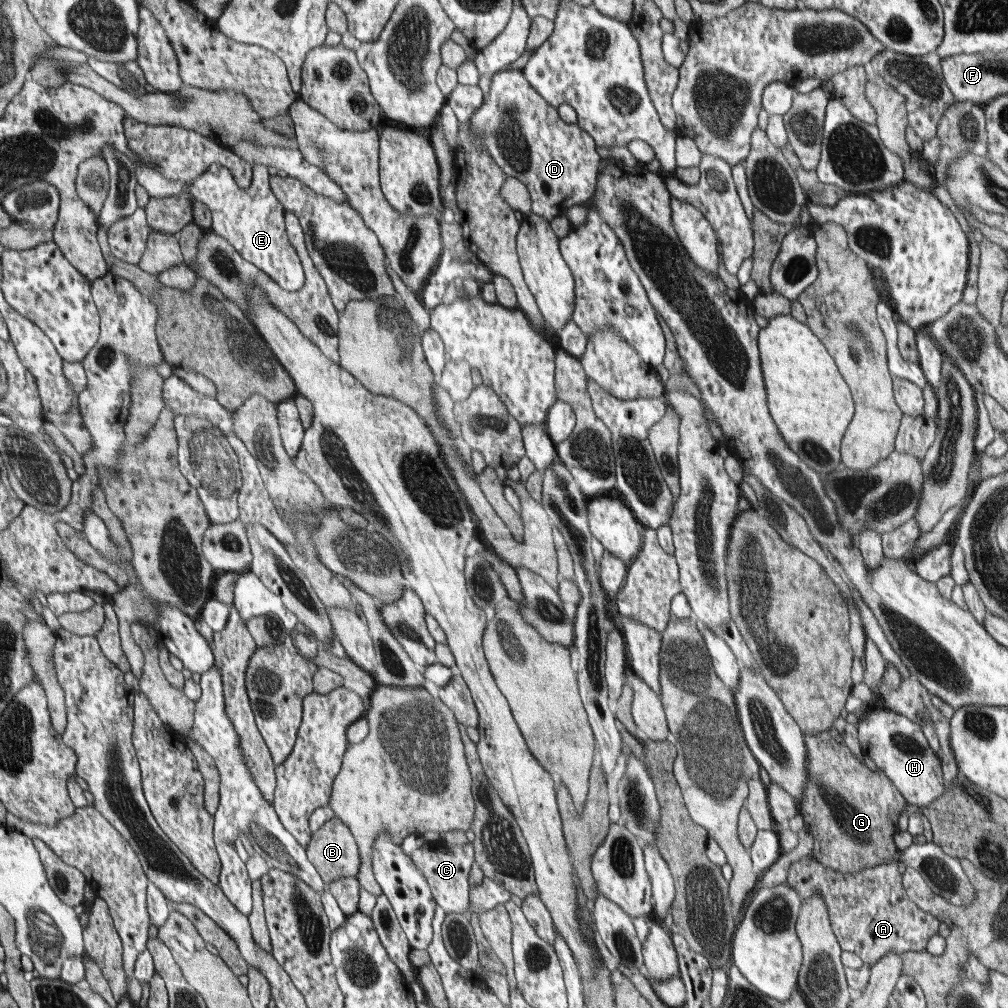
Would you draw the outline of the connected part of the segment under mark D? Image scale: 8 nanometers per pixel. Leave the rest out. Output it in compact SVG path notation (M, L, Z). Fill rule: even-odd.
M502 69L496 74L491 76L490 90L486 94L486 98L483 98L483 103L477 108L475 113L471 116L469 120L471 122L471 128L473 129L473 134L479 136L481 134L481 144L485 146L485 150L489 152L489 155L493 158L493 161L507 174L508 177L520 180L529 192L532 194L532 212L551 221L553 218L559 217L568 211L570 207L578 205L581 202L587 201L593 198L595 194L594 188L597 187L597 178L599 177L599 165L601 164L602 156L597 151L596 141L593 136L590 136L589 132L586 132L577 123L568 124L560 119L558 115L557 108L554 108L531 84L526 78L523 69L513 70L513 69Z

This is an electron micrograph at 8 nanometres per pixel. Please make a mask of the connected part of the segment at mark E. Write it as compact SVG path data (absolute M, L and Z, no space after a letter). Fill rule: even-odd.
M220 163L211 164L192 185L186 185L184 181L170 181L157 170L146 167L138 167L136 174L138 185L146 188L150 197L169 197L187 192L194 201L207 204L213 218L209 230L223 236L247 261L262 269L284 290L297 291L305 283L305 271L285 228L286 210L270 188L267 166L253 164L251 169L252 184L248 188L240 188L231 170Z

